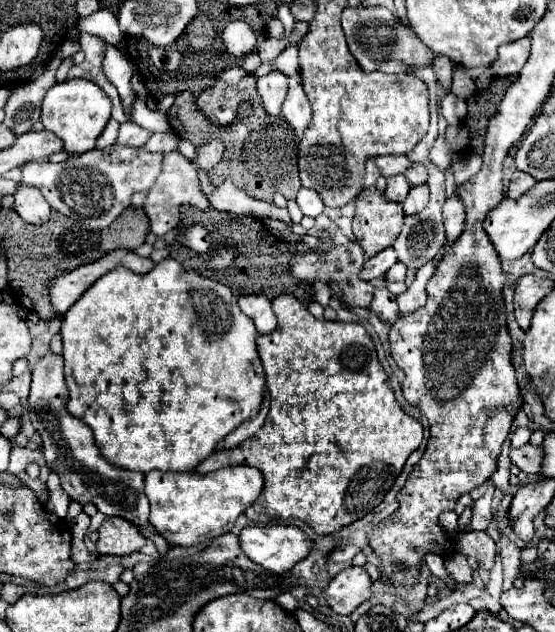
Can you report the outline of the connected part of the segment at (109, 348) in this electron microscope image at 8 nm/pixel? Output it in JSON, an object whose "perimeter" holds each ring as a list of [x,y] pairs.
{"perimeter":[[[167,257],[147,275],[113,269],[103,275],[65,313],[63,325],[65,379],[69,387],[67,411],[81,419],[95,437],[101,455],[131,471],[193,471],[243,421],[259,411],[265,393],[255,339],[255,325],[243,315],[227,285],[187,269]]]}

